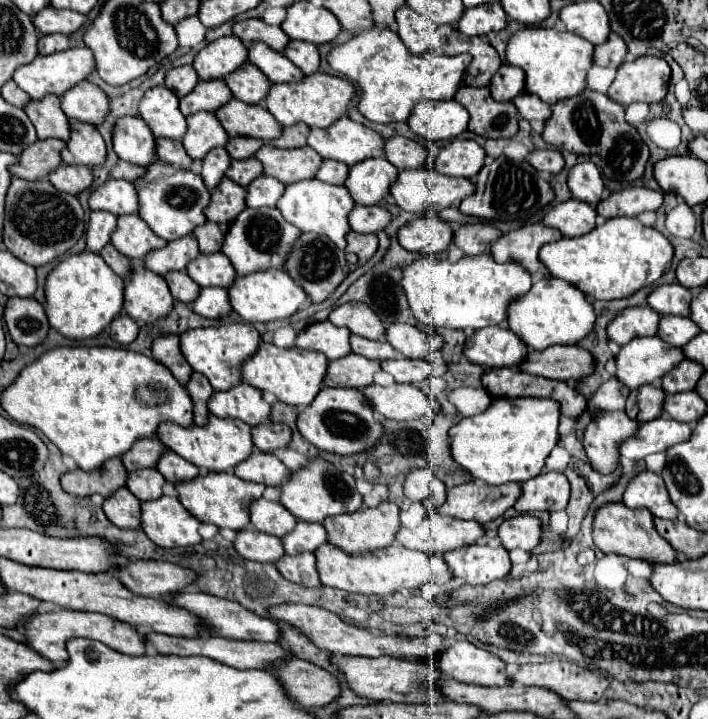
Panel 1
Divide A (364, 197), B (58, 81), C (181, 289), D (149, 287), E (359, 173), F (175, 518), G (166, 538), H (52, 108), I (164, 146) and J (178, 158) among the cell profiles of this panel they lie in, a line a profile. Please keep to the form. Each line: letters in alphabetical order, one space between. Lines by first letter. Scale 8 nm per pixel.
A E
B
C
D
F G
H
I J

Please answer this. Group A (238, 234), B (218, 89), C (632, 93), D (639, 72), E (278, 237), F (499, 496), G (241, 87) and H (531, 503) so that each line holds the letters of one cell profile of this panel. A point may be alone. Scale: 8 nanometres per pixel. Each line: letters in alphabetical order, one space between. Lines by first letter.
A E
B
C D
F
G
H

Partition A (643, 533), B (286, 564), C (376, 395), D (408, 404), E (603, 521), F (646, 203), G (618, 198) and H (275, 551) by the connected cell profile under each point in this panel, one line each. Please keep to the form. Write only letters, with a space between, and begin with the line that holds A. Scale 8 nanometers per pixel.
A E
B
C D
F G
H

